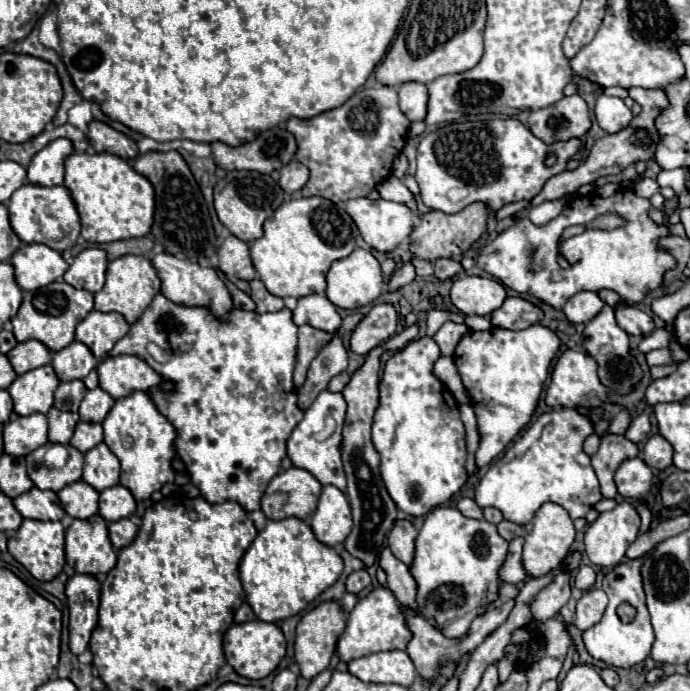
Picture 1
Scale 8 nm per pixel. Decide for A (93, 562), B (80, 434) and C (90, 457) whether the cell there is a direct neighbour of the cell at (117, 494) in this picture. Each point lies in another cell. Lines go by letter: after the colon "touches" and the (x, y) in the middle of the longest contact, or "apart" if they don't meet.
A: touches (103, 517)
B: apart
C: touches (108, 487)

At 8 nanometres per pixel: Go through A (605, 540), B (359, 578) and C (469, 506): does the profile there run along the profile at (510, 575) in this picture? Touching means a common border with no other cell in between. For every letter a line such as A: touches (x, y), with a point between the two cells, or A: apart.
A: apart
B: apart
C: apart

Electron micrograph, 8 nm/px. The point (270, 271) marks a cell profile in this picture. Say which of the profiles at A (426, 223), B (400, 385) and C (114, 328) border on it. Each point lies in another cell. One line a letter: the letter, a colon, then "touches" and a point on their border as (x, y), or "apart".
A: apart
B: apart
C: apart

